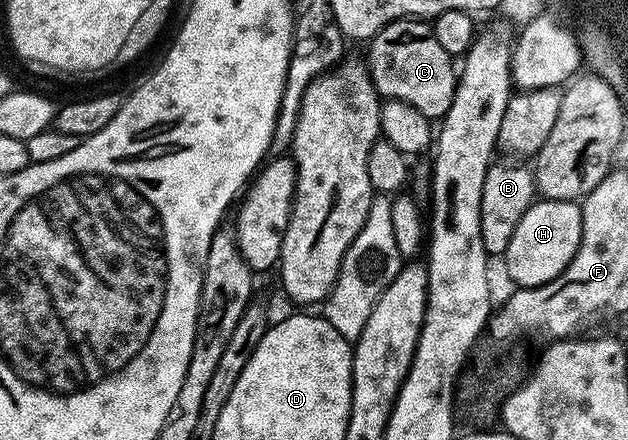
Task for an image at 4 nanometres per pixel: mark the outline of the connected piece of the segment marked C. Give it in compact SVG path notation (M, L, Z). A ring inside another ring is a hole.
M426 19L395 20L372 36L366 48L365 63L383 100L405 102L413 110L421 110L432 122L447 113L455 97L457 64L437 42L435 29Z

